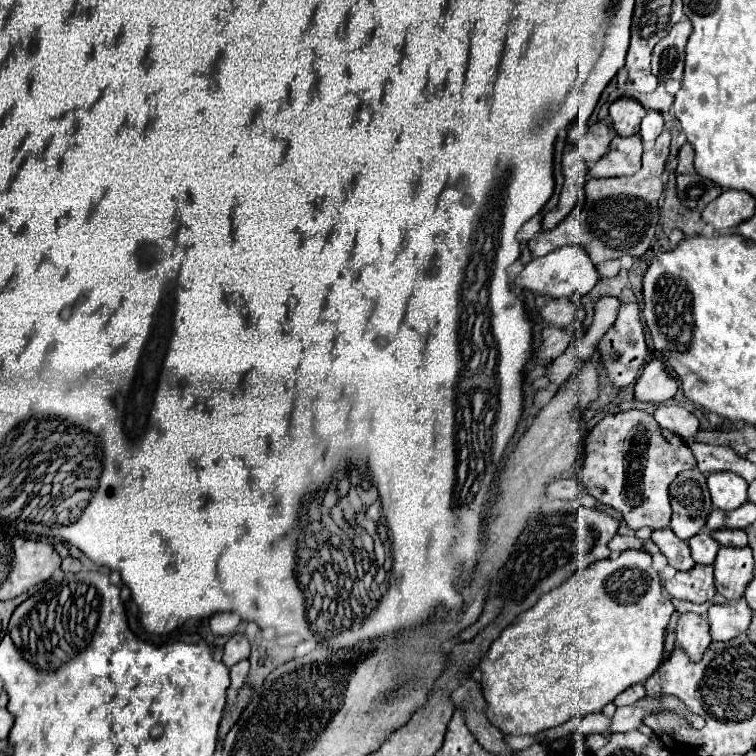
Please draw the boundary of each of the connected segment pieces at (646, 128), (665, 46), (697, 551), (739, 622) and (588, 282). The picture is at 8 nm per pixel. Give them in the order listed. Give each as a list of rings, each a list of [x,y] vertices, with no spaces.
[[[650,110],[650,112],[644,116],[642,124],[640,124],[640,138],[642,138],[642,142],[644,142],[644,144],[652,144],[652,142],[658,138],[658,134],[662,132],[662,128],[664,128],[662,116],[660,116],[658,112]]]
[[[682,20],[652,50],[652,74],[658,78],[682,80],[684,74],[684,48],[692,34],[690,20]]]
[[[702,530],[698,536],[688,540],[688,548],[690,548],[692,560],[696,564],[712,564],[720,544],[716,540],[712,540],[712,536],[706,530]]]
[[[744,600],[732,604],[714,604],[708,608],[708,622],[712,640],[732,640],[734,636],[742,634],[752,618],[752,610]]]
[[[562,246],[542,258],[530,260],[524,270],[516,276],[516,286],[540,296],[550,296],[550,298],[572,298],[574,294],[588,294],[594,284],[598,282],[598,274],[594,264],[590,264],[590,258],[582,248],[578,246]]]

